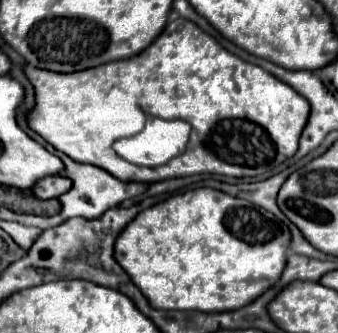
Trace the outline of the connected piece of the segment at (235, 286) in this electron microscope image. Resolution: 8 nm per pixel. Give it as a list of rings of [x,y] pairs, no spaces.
[[[202,187],[172,195],[136,215],[116,239],[114,257],[154,309],[234,311],[264,295],[284,273],[290,229],[246,199]]]

